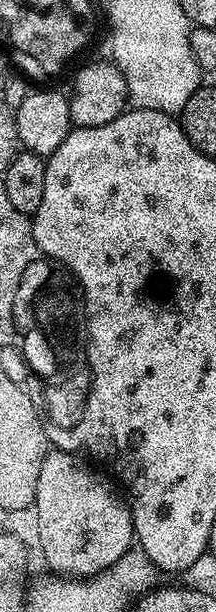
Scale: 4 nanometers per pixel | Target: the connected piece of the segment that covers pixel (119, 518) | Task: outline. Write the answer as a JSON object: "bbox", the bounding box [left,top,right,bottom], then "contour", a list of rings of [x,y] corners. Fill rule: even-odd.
{"bbox":[35,450,135,578],"contour":[[[57,450],[49,451],[43,458],[43,466],[39,470],[39,486],[37,487],[37,499],[35,501],[35,509],[37,508],[37,536],[41,539],[41,548],[45,551],[45,560],[50,564],[54,573],[60,574],[66,578],[88,578],[95,576],[99,572],[106,572],[115,562],[119,562],[119,558],[123,558],[123,554],[130,551],[134,547],[135,537],[133,534],[133,516],[129,513],[128,507],[124,503],[121,504],[72,456],[69,452],[57,452]]]}

